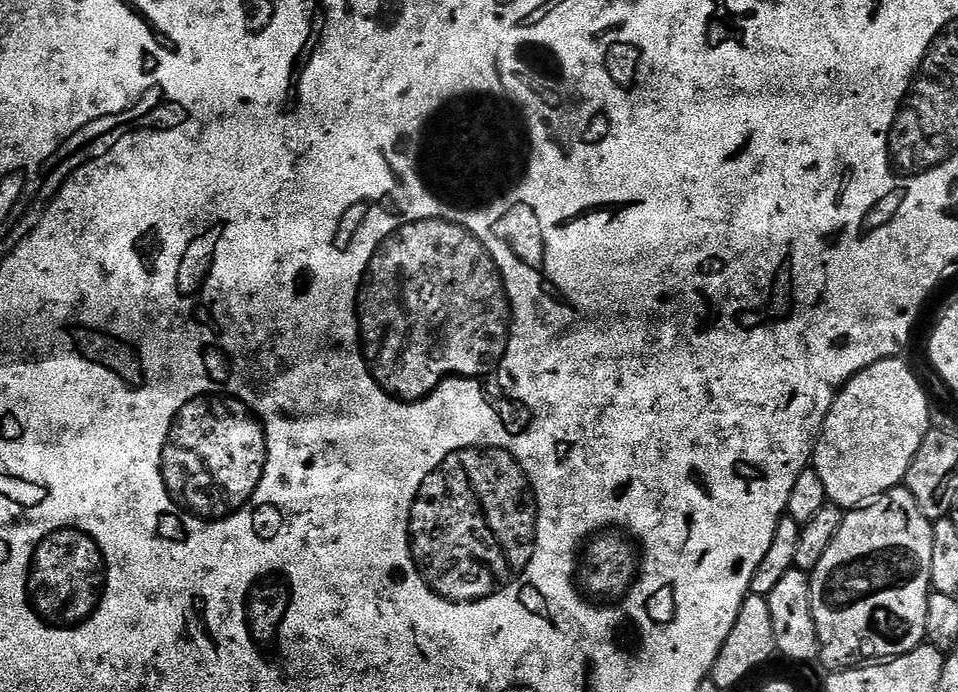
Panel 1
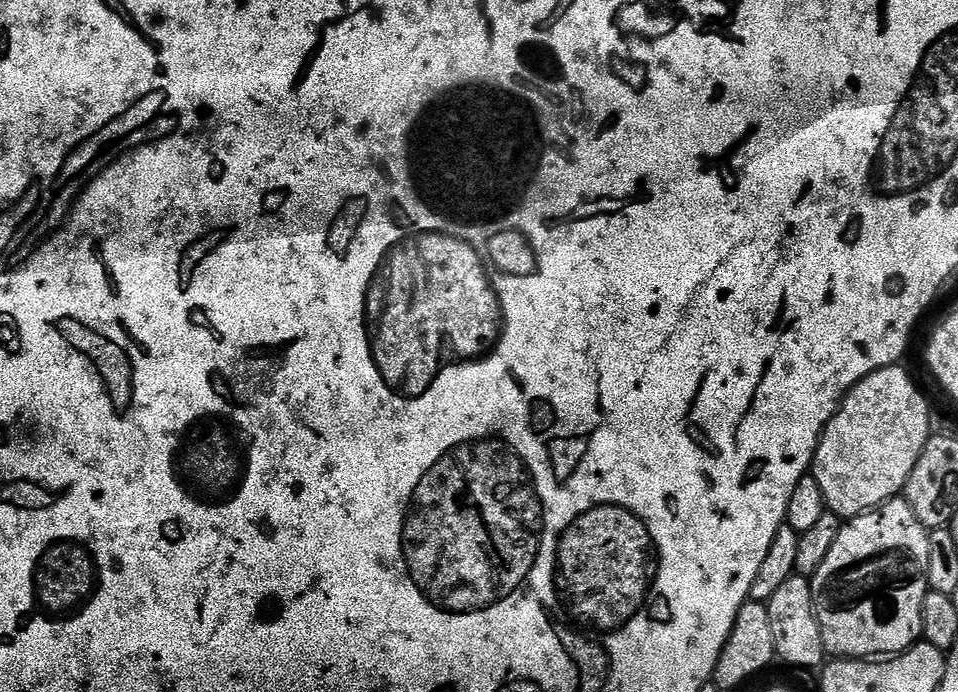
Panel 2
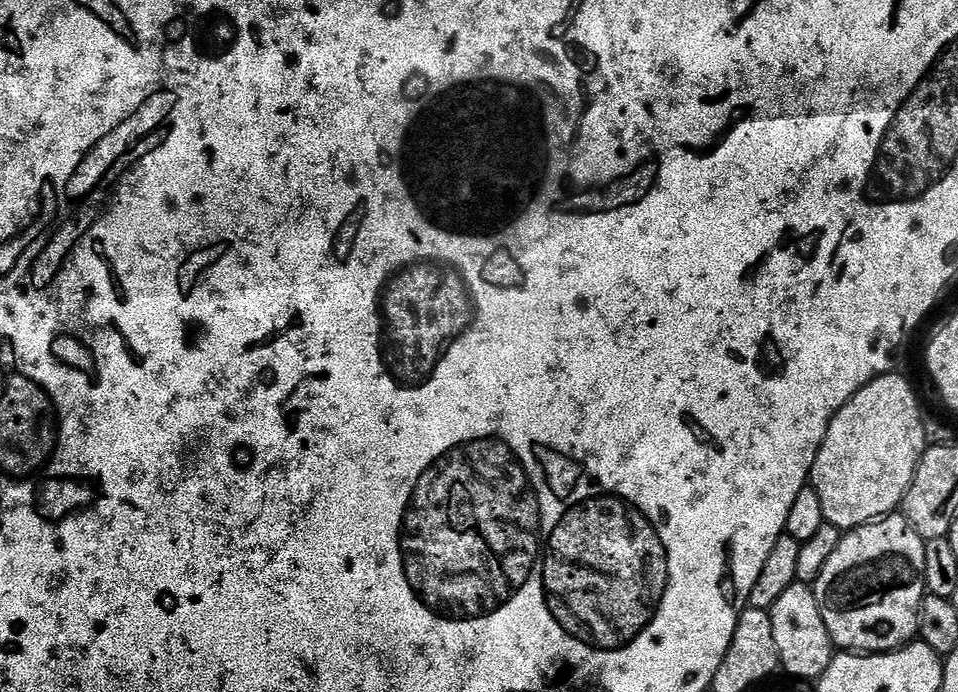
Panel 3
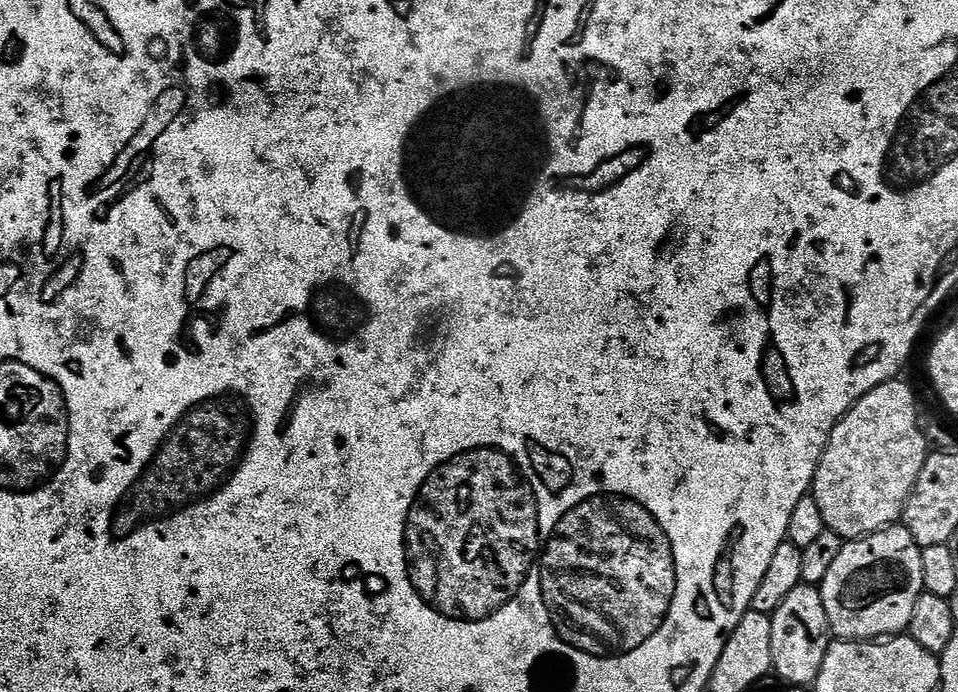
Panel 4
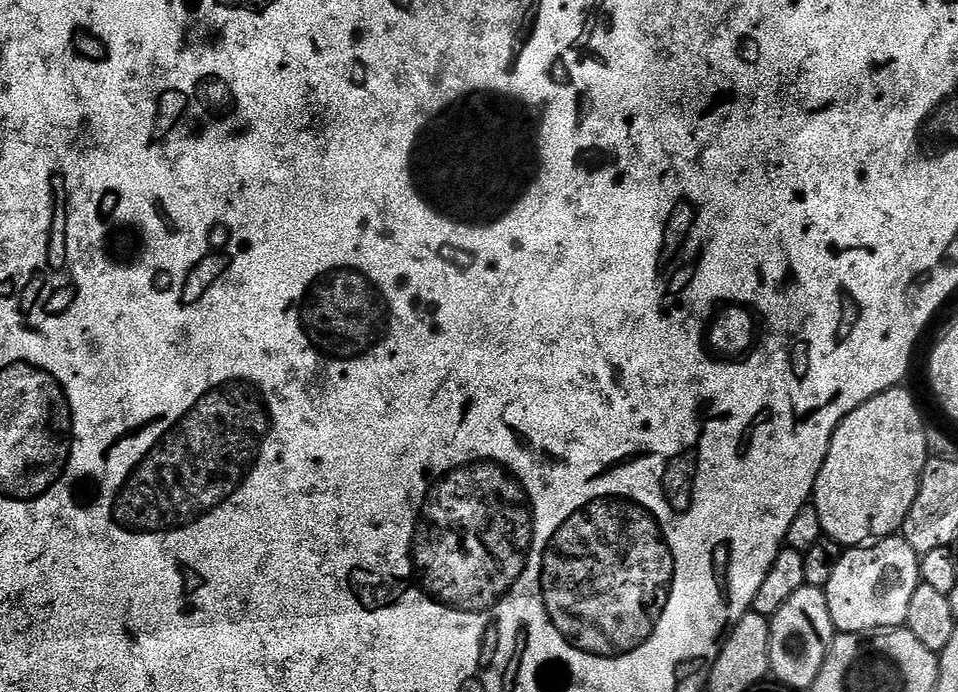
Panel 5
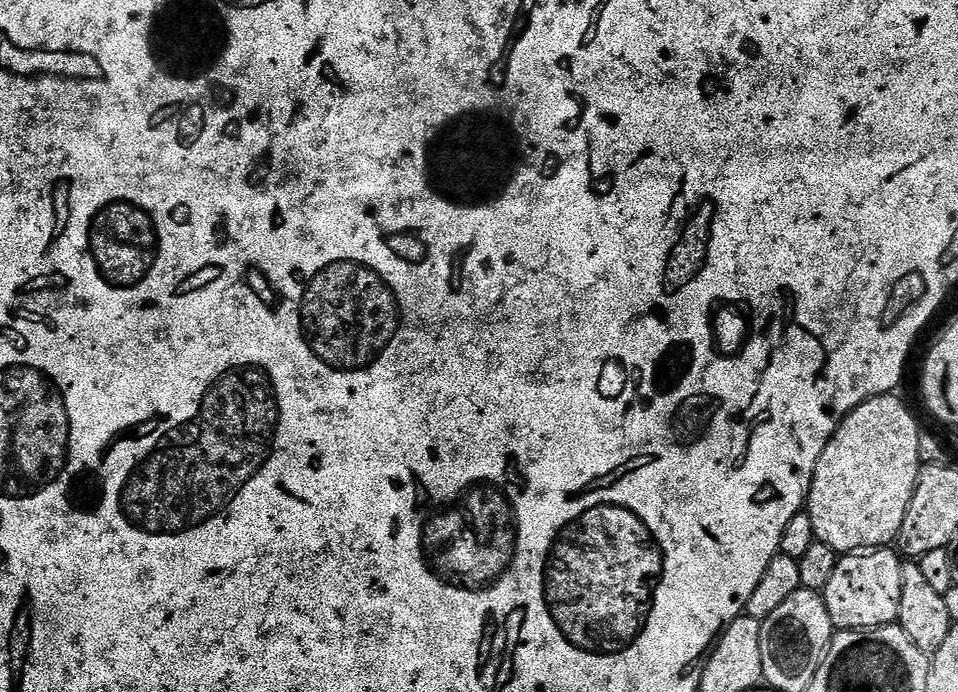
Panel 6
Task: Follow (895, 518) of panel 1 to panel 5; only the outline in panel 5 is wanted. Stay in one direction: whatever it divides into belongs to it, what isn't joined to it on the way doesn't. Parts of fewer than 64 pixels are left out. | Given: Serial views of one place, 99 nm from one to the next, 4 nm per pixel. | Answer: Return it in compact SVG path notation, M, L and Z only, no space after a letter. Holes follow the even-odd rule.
M893 534L869 543L867 546L849 547L834 566L834 574L830 574L830 582L824 588L832 624L837 633L871 634L901 627L908 618L910 598L914 596L914 590L921 582L920 556L905 542L903 535Z

